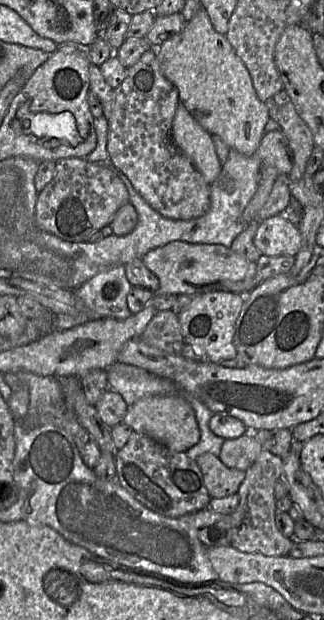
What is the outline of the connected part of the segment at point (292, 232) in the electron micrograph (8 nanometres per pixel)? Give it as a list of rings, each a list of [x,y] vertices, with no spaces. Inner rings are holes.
[[[282,214],[258,223],[254,245],[262,255],[295,257],[301,248],[298,225]]]

